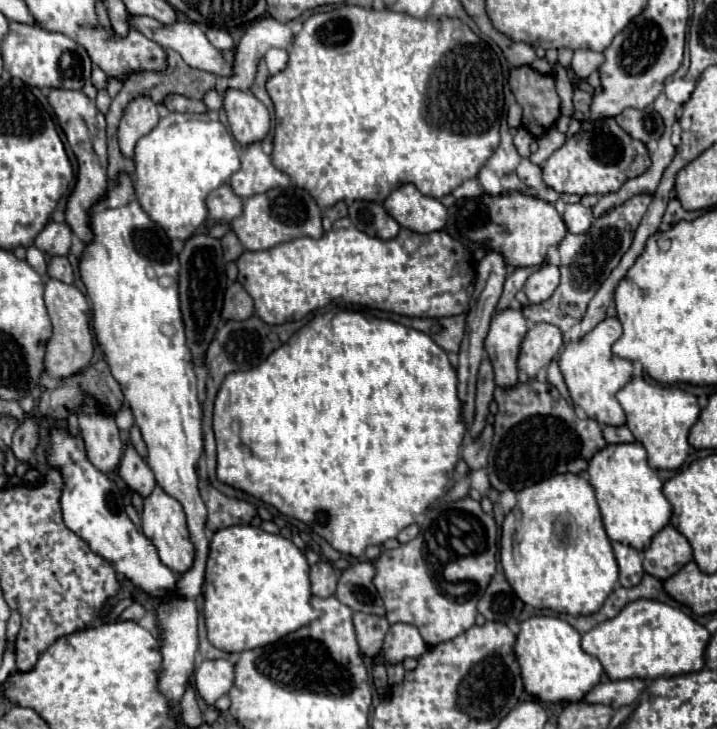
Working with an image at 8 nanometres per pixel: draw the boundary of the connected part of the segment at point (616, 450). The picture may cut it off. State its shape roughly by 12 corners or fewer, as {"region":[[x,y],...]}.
{"region":[[641,443],[587,475],[611,541],[645,551],[673,509]]}

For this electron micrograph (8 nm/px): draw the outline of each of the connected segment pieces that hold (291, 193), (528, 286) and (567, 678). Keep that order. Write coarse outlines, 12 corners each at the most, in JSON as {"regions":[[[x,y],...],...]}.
{"regions":[[[295,185],[245,199],[231,227],[247,251],[323,235]],[[543,265],[525,283],[531,303],[547,301],[559,285],[559,267]],[[559,617],[523,621],[515,653],[537,701],[581,701],[603,677]]]}

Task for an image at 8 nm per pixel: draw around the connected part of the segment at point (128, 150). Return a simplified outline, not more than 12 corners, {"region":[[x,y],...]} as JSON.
{"region":[[151,99],[127,105],[119,131],[123,157],[133,157],[135,143],[159,121]]}

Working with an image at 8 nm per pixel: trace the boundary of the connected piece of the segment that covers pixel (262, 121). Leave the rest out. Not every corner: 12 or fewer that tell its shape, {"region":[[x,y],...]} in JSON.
{"region":[[253,93],[223,95],[229,127],[241,147],[263,141],[269,111]]}

